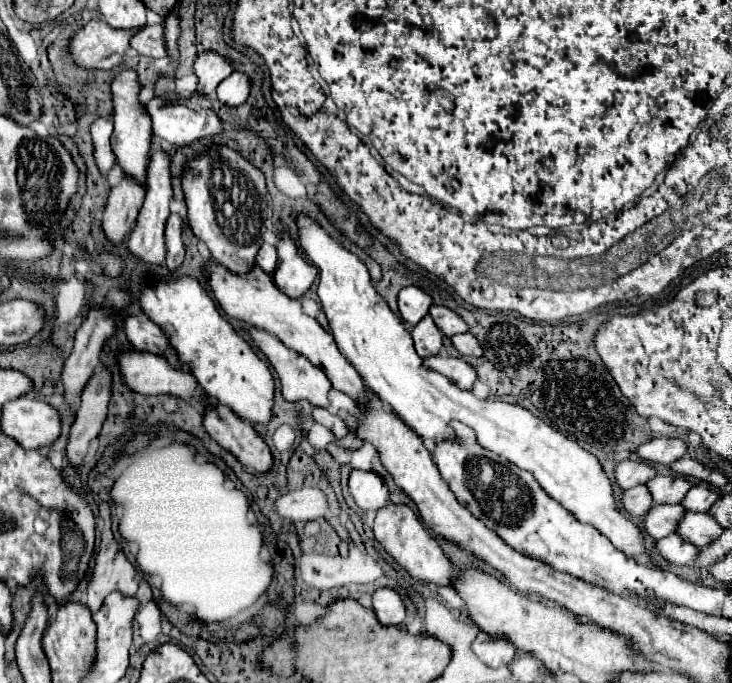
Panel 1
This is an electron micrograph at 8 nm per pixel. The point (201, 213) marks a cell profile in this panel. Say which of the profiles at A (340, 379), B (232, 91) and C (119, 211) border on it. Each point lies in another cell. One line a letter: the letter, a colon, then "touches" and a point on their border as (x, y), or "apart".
A: touches (229, 269)
B: apart
C: apart

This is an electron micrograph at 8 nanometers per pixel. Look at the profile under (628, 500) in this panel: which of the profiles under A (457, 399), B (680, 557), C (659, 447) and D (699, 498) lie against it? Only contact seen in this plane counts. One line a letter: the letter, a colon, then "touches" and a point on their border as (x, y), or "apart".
A: touches (622, 510)
B: apart
C: apart
D: apart

